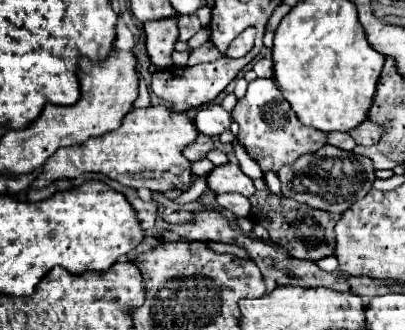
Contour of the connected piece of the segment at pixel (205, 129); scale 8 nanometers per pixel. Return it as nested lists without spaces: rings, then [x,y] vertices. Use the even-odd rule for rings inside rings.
[[[208,103],[208,105],[198,109],[196,127],[204,135],[218,137],[222,131],[226,131],[230,127],[230,123],[232,123],[230,113],[222,105],[218,105],[218,103]]]

